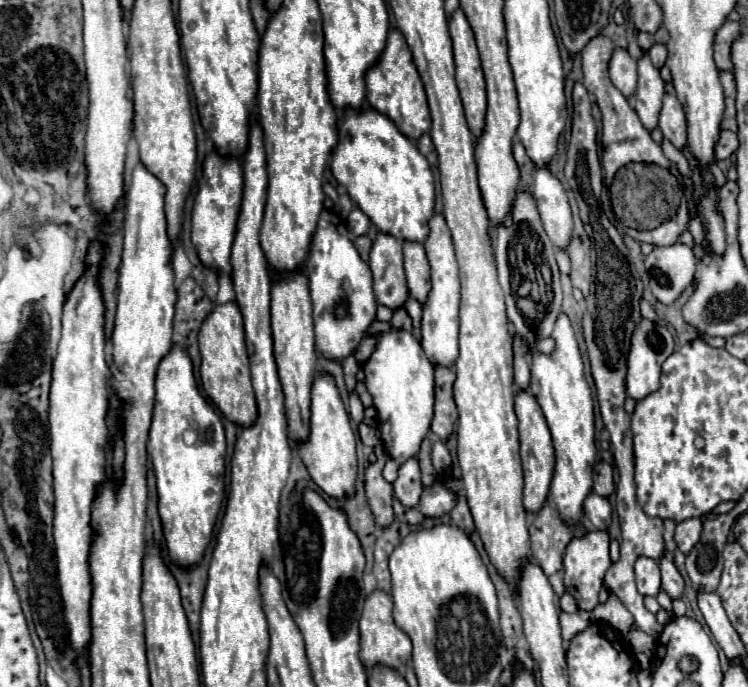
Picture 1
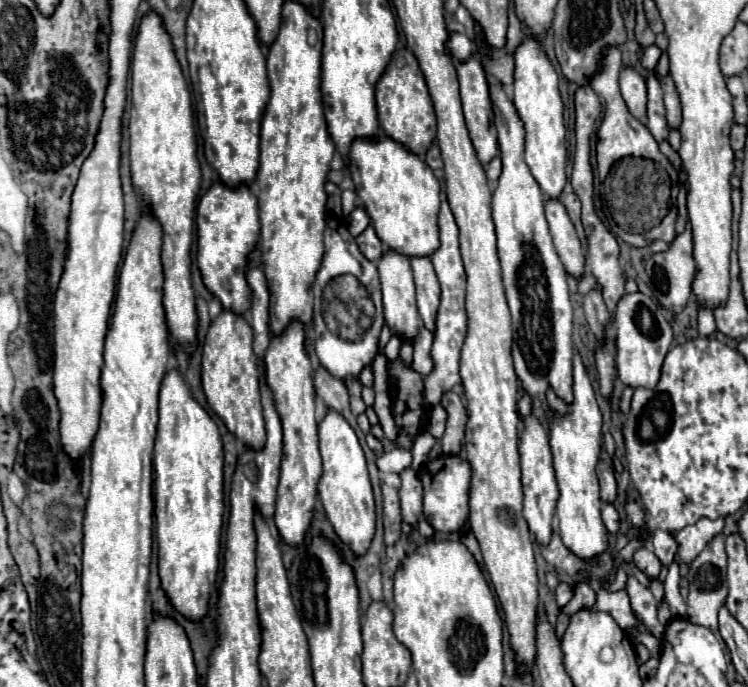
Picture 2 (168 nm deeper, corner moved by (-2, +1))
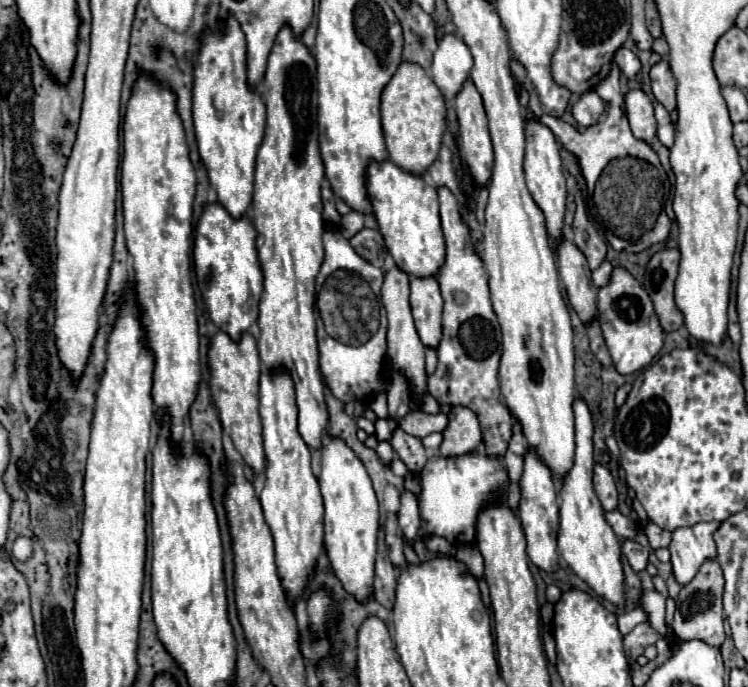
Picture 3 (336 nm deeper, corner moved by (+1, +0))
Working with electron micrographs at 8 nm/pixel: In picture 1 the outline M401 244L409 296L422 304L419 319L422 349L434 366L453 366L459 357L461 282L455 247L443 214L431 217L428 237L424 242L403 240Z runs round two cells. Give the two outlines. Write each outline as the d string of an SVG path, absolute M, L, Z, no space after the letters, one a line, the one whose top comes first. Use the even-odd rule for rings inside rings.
M435 214L431 217L428 237L423 244L431 268L429 274L431 289L426 296L426 301L422 304L422 315L419 319L421 346L434 366L450 367L455 364L456 358L459 357L461 282L455 247L453 247L452 236L443 214Z
M401 241L403 246L403 266L409 289L409 296L423 304L431 289L429 274L431 268L425 254L424 244L419 241Z

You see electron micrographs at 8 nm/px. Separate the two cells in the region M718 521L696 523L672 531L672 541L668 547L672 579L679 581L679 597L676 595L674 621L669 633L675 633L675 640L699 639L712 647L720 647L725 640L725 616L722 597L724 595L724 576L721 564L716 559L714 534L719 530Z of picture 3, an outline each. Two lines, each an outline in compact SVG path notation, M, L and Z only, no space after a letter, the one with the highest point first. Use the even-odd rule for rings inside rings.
M708 521L672 531L672 541L668 547L671 576L679 581L679 587L692 581L704 560L716 558L714 534L719 526L718 521Z
M716 558L704 560L697 575L682 587L679 597L676 595L676 611L674 621L669 626L669 633L675 633L675 640L699 639L712 647L720 647L725 640L725 616L722 597L724 595L724 576L721 564Z

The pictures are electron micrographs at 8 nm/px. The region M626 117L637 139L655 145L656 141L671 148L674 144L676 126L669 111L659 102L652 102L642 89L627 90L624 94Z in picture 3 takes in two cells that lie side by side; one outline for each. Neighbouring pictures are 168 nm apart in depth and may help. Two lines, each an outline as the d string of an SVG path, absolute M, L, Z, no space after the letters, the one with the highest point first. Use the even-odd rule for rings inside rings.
M640 88L627 90L624 96L626 117L628 117L631 132L637 139L643 139L649 145L655 145L654 103Z
M654 102L654 117L656 119L656 141L671 148L674 144L676 126L671 121L669 111L659 102Z

